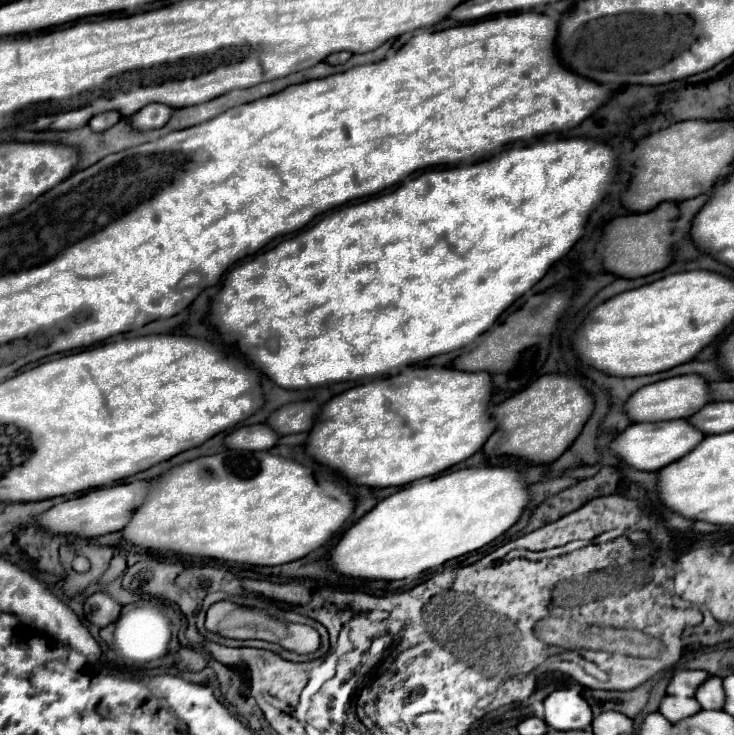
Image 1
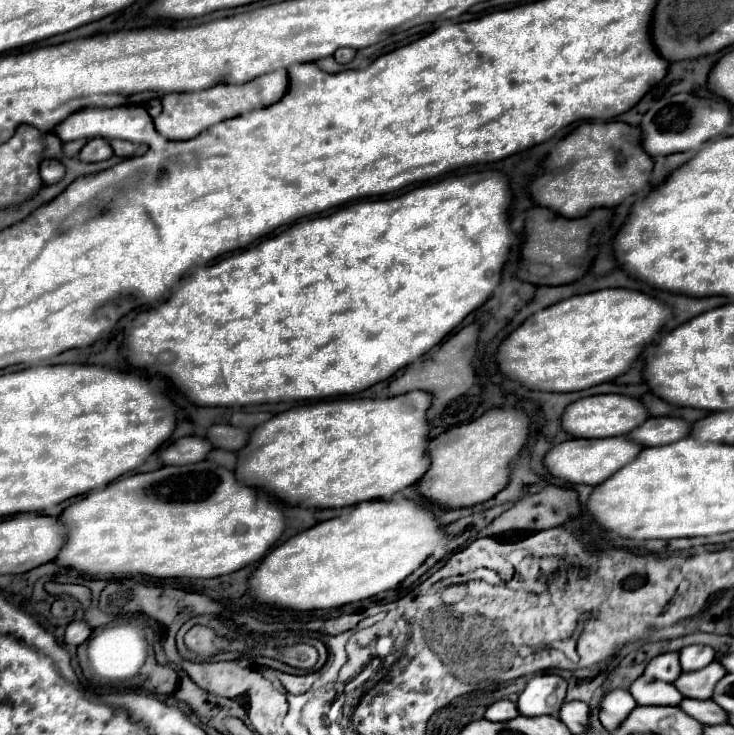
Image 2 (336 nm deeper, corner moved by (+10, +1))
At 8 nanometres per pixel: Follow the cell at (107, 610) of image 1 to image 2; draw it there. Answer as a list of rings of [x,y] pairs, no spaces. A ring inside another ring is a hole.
[[[74,621],[74,623],[70,623],[70,625],[66,627],[64,643],[78,647],[78,645],[82,645],[82,643],[90,637],[90,633],[92,633],[92,629],[90,629],[84,621]]]

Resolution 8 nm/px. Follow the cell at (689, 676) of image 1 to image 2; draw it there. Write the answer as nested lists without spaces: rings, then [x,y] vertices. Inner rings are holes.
[[[662,653],[662,655],[654,657],[646,665],[646,671],[644,671],[644,675],[648,675],[650,679],[660,679],[660,681],[668,681],[668,683],[672,683],[680,673],[682,673],[682,669],[680,669],[680,661],[678,661],[678,653]]]

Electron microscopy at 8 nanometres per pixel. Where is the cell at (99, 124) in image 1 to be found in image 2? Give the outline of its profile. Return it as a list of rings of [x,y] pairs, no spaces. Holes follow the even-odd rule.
[[[96,137],[86,143],[86,147],[78,153],[78,159],[84,163],[96,163],[96,161],[106,161],[112,157],[112,147],[108,145],[106,139]]]

